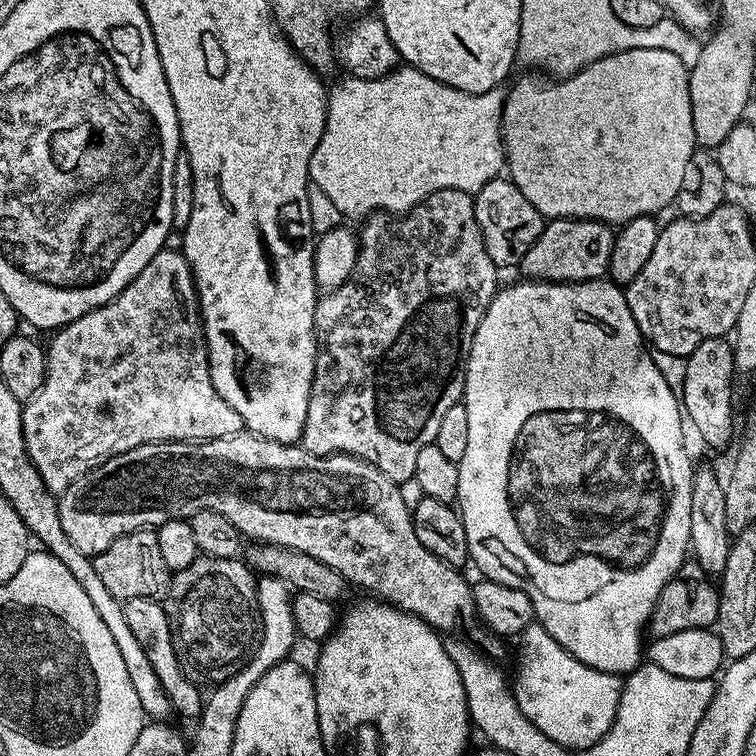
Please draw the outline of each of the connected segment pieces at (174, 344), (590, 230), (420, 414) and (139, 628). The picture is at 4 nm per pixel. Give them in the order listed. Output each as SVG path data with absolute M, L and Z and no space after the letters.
M161 248L146 262L146 270L109 304L90 310L53 336L46 348L48 375L40 389L23 401L20 414L30 462L54 493L65 492L70 482L104 460L143 444L217 440L245 431L238 410L214 390L196 283L183 252Z
M552 218L538 234L538 242L526 250L519 271L524 271L529 281L550 284L581 284L608 276L610 253L614 250L616 232L601 220L570 220Z
M438 190L434 194L430 194L418 206L414 206L408 212L403 214L393 214L390 212L373 212L371 216L363 221L364 224L358 228L358 247L356 250L356 265L350 274L350 278L346 278L346 282L342 282L342 286L338 286L332 292L325 292L317 299L316 309L314 310L314 322L316 323L316 369L314 370L314 378L310 386L310 402L306 406L306 426L302 430L298 444L299 447L305 448L310 454L318 454L319 456L334 456L343 454L346 456L356 456L360 460L365 460L374 465L378 470L382 470L382 474L386 474L386 478L390 478L396 484L401 485L412 479L414 474L414 465L418 459L418 450L422 450L422 446L433 443L438 434L438 426L442 423L442 418L446 415L446 410L450 410L450 406L461 403L464 394L464 375L468 369L468 355L470 354L470 346L474 342L474 334L478 330L478 326L482 322L482 318L486 314L486 310L490 306L490 302L496 297L498 291L498 283L496 284L496 275L498 269L494 262L490 262L490 254L486 254L486 246L482 242L482 230L478 226L478 218L474 218L474 196L471 192L463 192L462 190Z
M130 598L123 601L123 606L126 623L134 633L134 638L138 638L142 650L146 650L146 658L150 658L150 666L154 666L154 674L158 674L162 690L166 690L166 698L170 698L173 713L177 717L185 716L188 722L195 721L204 708L205 697L198 685L186 678L182 666L178 666L178 658L172 645L172 622L167 607L160 600L150 598Z

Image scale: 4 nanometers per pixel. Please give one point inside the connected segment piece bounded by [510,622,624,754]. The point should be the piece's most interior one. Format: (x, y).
(573, 703)

